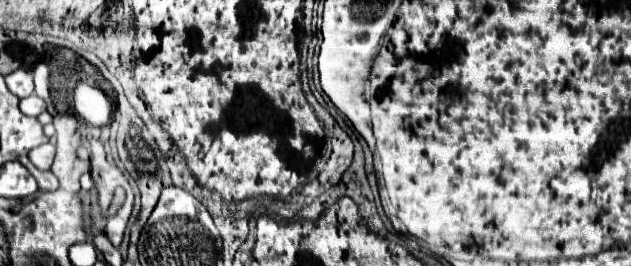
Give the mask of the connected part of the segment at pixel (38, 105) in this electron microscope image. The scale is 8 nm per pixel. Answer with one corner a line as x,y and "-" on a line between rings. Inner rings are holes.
31,94
29,98
23,98
23,100
19,102
19,108
21,108
21,112
23,112
25,116
39,116
41,112
47,110
47,104
45,104
45,100
41,100
39,96

